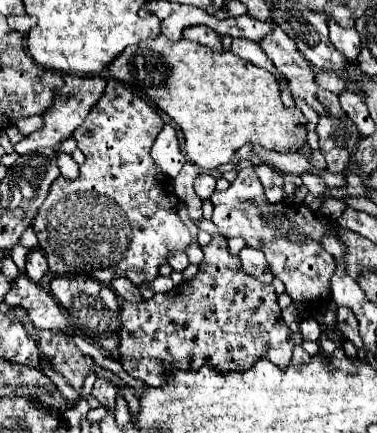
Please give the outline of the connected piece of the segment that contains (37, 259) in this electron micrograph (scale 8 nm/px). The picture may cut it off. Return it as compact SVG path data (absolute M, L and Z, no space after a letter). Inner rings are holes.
M38 249L38 251L32 251L26 259L26 275L38 283L44 275L48 273L48 263L46 263L46 255Z

